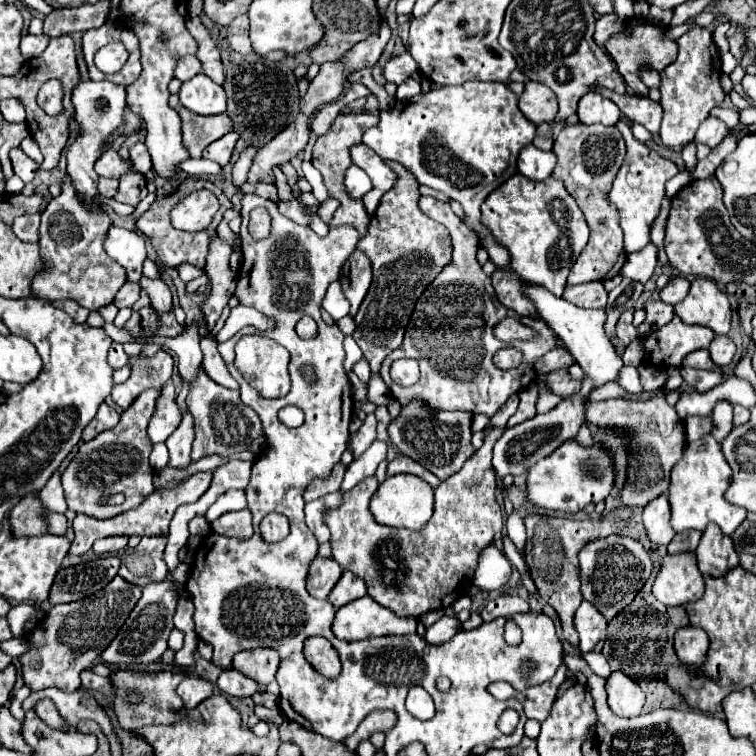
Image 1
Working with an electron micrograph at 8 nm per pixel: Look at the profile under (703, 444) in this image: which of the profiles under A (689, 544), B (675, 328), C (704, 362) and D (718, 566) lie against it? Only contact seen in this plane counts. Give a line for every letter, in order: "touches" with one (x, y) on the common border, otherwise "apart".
A: touches (689, 529)
B: apart
C: apart
D: touches (718, 528)

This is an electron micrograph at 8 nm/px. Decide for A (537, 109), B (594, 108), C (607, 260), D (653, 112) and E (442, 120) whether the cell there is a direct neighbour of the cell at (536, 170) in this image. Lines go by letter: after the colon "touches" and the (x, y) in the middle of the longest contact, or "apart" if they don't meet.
A: apart
B: apart
C: touches (556, 161)
D: apart
E: touches (519, 154)

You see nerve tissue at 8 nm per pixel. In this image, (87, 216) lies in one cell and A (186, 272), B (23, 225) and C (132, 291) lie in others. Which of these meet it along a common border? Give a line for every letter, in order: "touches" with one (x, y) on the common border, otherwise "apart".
A: apart
B: touches (39, 226)
C: touches (118, 291)

